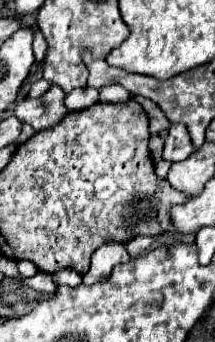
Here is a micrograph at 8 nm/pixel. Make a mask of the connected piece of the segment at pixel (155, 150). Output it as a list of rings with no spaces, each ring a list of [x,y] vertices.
[[[152,134],[150,138],[150,154],[152,154],[152,160],[158,162],[162,158],[162,148],[164,148],[164,140],[160,134]]]

